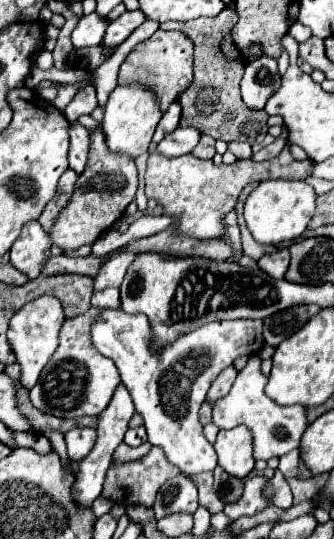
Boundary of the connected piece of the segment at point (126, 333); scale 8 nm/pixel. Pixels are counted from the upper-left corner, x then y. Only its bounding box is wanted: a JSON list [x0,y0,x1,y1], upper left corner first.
[89,308,263,475]

